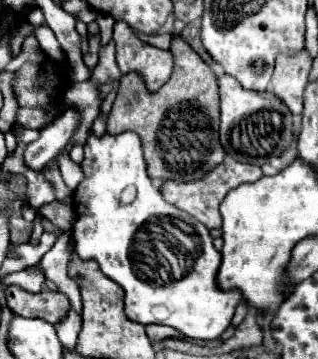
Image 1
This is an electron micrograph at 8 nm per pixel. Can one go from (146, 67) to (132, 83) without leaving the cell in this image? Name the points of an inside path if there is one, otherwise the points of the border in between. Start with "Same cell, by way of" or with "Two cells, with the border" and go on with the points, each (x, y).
Two cells, with the border (123, 75), (130, 72), (139, 74), (144, 79), (146, 88), (151, 93), (156, 93), (170, 79), (173, 72), (173, 56), (169, 51)

